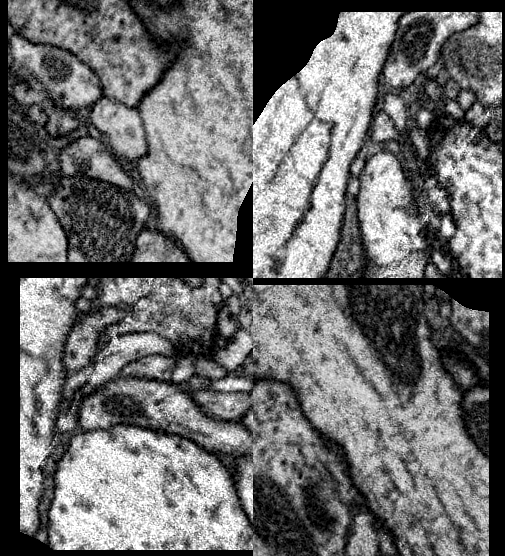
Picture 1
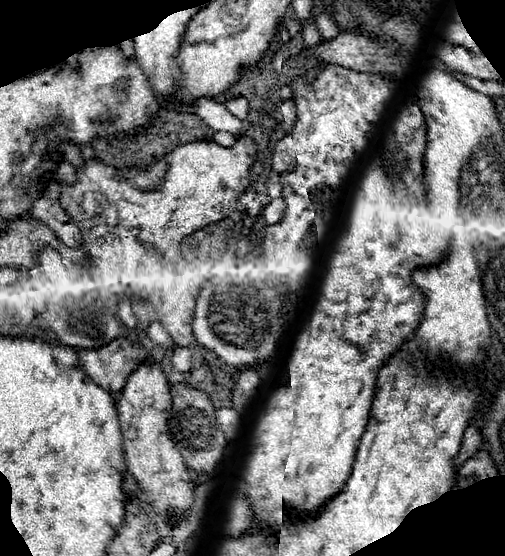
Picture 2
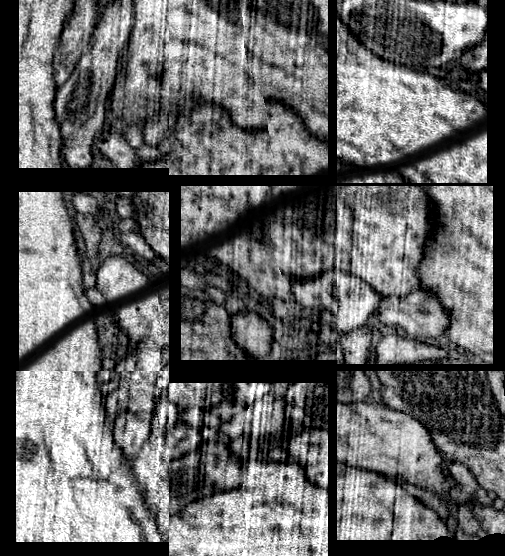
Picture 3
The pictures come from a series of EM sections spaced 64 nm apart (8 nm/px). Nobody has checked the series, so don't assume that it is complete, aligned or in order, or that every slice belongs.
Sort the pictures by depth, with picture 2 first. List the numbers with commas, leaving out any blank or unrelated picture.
2, 3, 1

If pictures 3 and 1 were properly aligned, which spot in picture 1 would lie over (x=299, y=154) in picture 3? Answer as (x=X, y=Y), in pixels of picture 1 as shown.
(x=336, y=486)

